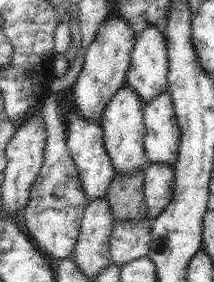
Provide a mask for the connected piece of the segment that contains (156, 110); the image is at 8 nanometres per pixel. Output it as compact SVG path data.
M169 91L142 105L144 148L151 162L173 164L179 156L180 127Z

